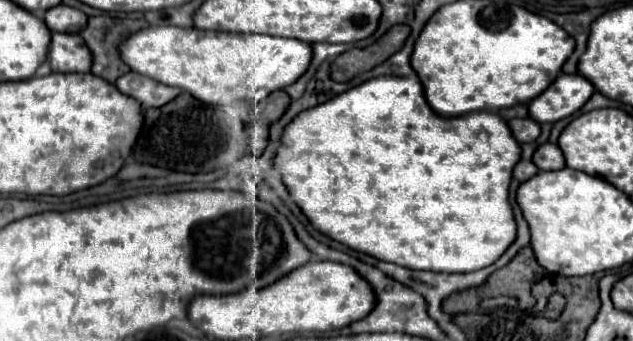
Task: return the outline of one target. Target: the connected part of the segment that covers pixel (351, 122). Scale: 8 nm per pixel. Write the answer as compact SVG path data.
M377 77L369 79L359 87L353 87L345 91L343 95L337 95L333 101L327 101L319 107L313 107L311 111L303 111L303 115L297 115L283 131L281 135L281 147L277 149L273 167L281 175L283 183L287 185L293 201L301 207L301 211L309 217L309 221L327 237L355 249L363 251L367 255L373 255L381 261L397 263L401 267L411 269L423 269L423 271L475 271L493 265L515 241L517 237L517 223L513 215L513 207L509 203L509 185L513 179L513 167L521 159L521 145L511 135L509 125L503 121L501 115L489 113L489 111L477 111L467 113L461 117L443 117L437 115L423 93L423 85L419 77Z

